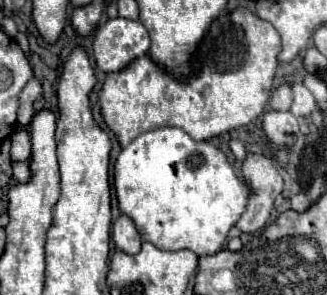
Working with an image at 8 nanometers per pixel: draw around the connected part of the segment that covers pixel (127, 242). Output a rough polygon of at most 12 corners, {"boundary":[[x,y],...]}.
{"boundary":[[126,214],[114,222],[112,240],[126,254],[142,246],[132,218]]}

